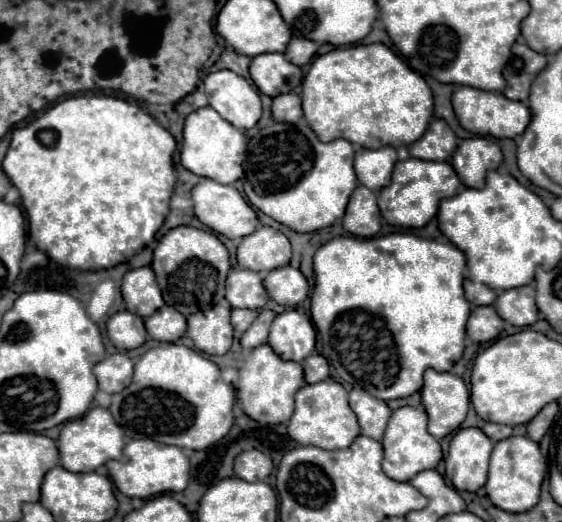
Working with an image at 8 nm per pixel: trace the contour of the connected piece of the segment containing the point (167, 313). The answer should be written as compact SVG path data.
M162 306L154 316L146 318L146 330L158 342L176 342L186 332L186 318L172 306Z

